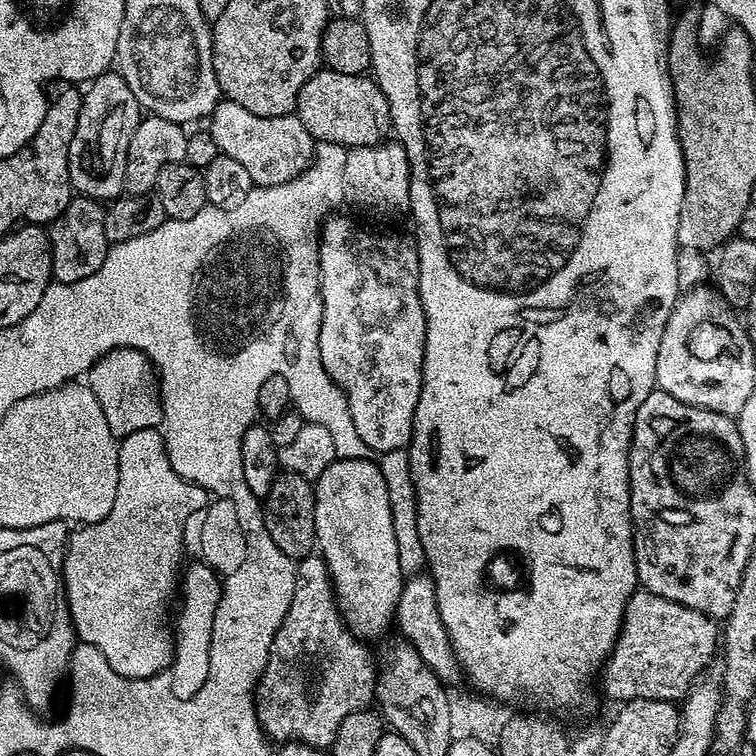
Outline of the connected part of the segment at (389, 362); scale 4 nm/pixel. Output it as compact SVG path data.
M329 215L325 219L320 230L320 297L324 305L322 306L322 322L320 323L320 357L322 358L322 366L326 370L326 374L330 374L330 378L344 392L344 397L348 399L350 406L350 414L354 418L354 426L358 426L358 434L362 438L362 442L366 442L366 446L373 453L383 454L388 451L398 450L399 448L407 449L410 441L412 441L412 427L414 426L414 410L418 406L418 394L422 386L422 358L424 357L424 347L426 346L426 318L422 310L422 302L420 301L420 291L418 290L418 254L416 253L415 243L411 239L403 240L400 236L383 236L380 232L368 233L366 229L359 228L352 220L347 220L344 216Z

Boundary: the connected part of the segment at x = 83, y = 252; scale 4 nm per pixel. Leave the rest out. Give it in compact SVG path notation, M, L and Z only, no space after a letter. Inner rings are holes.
M73 195L72 201L62 210L57 220L53 220L48 232L52 243L52 279L58 284L73 284L82 278L90 278L106 262L110 247L106 238L105 205L89 196Z

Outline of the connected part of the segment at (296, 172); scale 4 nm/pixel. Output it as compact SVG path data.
M221 99L212 112L210 123L217 149L243 165L253 185L269 188L285 184L295 176L301 176L312 163L313 138L294 114L262 118L258 114L250 114L250 110L238 106L238 102Z

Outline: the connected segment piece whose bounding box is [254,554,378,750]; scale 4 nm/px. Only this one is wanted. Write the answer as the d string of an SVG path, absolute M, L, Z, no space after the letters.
M320 554L304 557L296 564L294 596L290 598L290 608L282 618L282 626L278 626L278 632L274 634L264 672L254 693L256 721L269 741L296 741L318 749L331 749L342 718L359 708L368 708L376 695L378 668L368 661L368 652L360 644L363 643L348 631L336 608L332 581L323 557Z

